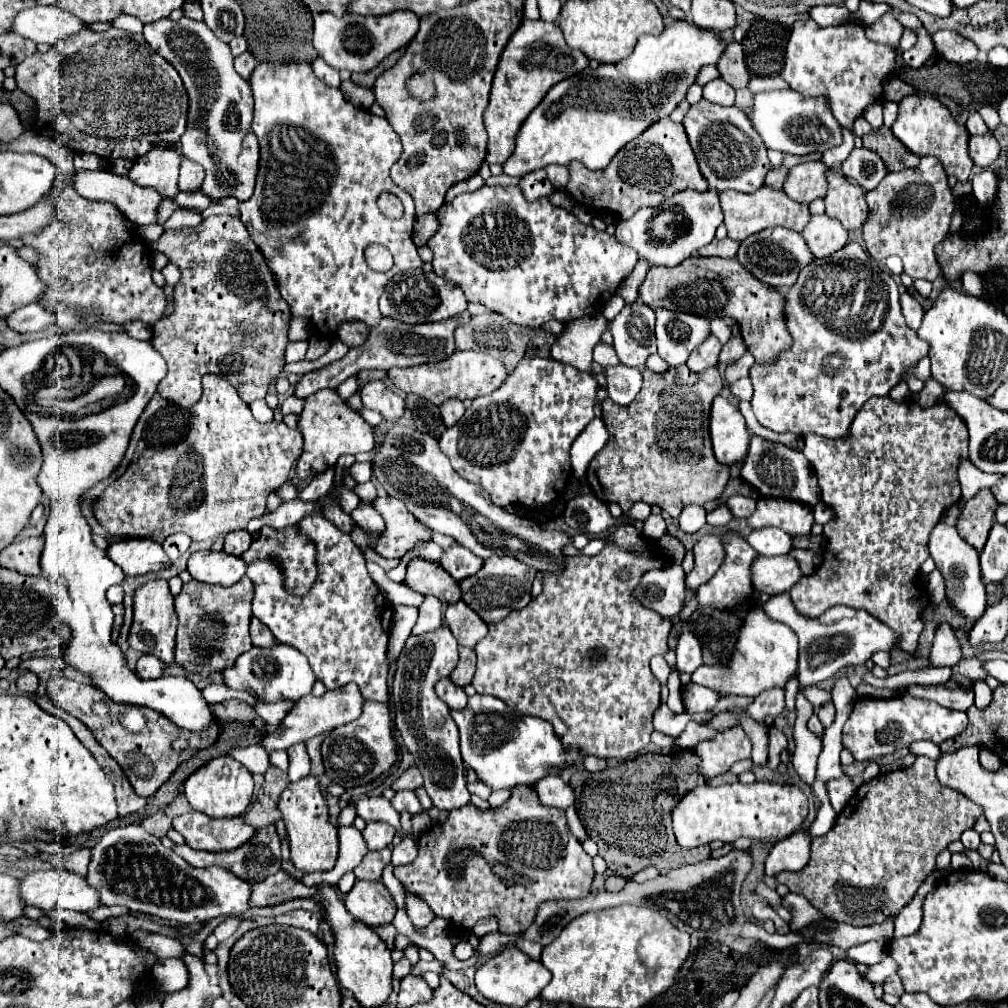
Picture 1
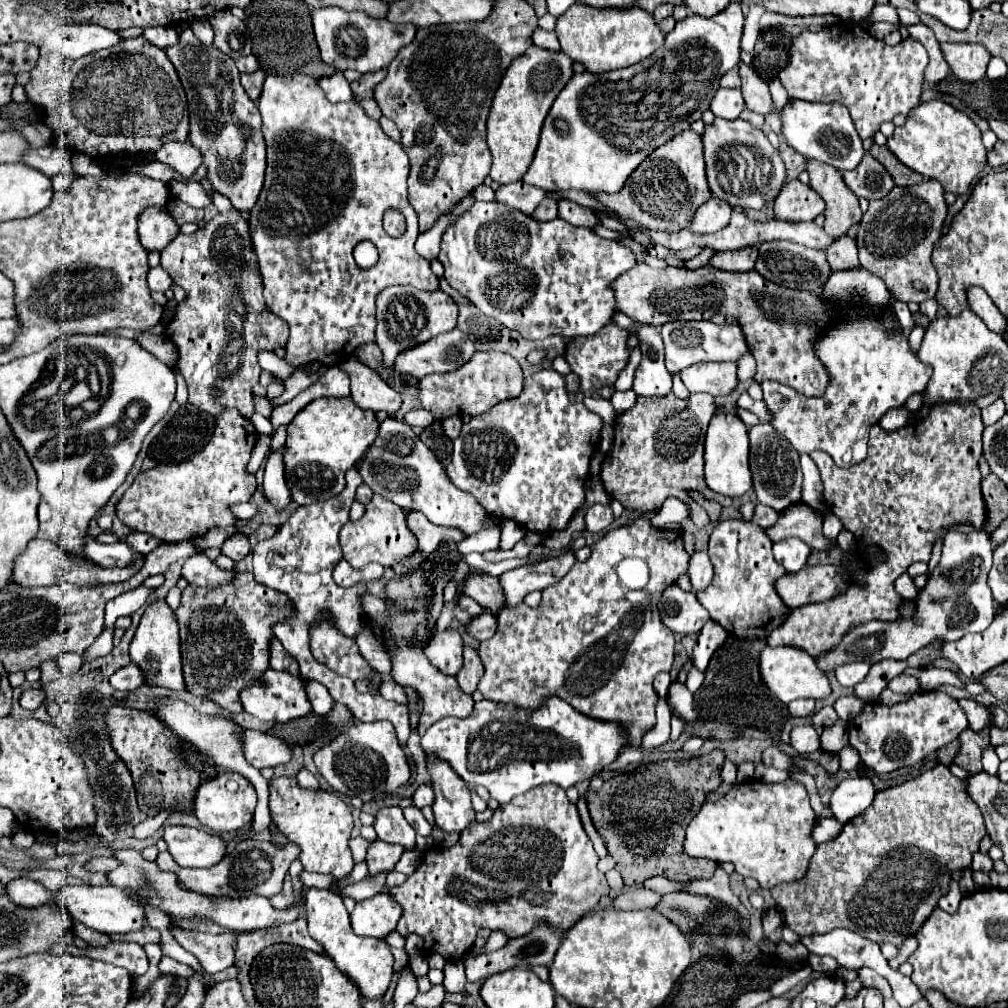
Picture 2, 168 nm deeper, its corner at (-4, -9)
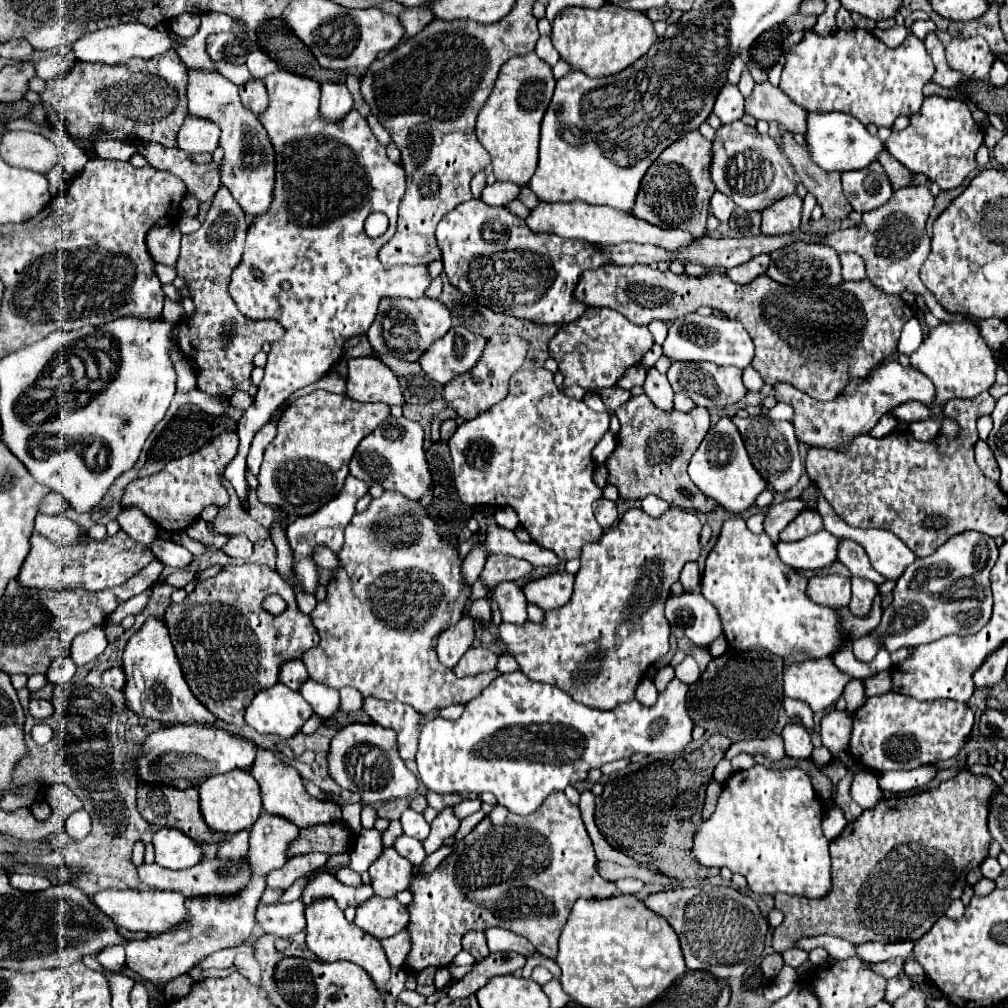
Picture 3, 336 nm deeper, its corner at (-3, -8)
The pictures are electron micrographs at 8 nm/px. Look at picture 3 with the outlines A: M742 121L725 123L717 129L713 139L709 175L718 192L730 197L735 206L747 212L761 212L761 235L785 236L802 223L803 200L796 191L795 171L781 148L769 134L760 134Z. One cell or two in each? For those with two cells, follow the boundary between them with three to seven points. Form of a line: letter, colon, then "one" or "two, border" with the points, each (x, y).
A: two, border (794, 192), (774, 201), (760, 211)

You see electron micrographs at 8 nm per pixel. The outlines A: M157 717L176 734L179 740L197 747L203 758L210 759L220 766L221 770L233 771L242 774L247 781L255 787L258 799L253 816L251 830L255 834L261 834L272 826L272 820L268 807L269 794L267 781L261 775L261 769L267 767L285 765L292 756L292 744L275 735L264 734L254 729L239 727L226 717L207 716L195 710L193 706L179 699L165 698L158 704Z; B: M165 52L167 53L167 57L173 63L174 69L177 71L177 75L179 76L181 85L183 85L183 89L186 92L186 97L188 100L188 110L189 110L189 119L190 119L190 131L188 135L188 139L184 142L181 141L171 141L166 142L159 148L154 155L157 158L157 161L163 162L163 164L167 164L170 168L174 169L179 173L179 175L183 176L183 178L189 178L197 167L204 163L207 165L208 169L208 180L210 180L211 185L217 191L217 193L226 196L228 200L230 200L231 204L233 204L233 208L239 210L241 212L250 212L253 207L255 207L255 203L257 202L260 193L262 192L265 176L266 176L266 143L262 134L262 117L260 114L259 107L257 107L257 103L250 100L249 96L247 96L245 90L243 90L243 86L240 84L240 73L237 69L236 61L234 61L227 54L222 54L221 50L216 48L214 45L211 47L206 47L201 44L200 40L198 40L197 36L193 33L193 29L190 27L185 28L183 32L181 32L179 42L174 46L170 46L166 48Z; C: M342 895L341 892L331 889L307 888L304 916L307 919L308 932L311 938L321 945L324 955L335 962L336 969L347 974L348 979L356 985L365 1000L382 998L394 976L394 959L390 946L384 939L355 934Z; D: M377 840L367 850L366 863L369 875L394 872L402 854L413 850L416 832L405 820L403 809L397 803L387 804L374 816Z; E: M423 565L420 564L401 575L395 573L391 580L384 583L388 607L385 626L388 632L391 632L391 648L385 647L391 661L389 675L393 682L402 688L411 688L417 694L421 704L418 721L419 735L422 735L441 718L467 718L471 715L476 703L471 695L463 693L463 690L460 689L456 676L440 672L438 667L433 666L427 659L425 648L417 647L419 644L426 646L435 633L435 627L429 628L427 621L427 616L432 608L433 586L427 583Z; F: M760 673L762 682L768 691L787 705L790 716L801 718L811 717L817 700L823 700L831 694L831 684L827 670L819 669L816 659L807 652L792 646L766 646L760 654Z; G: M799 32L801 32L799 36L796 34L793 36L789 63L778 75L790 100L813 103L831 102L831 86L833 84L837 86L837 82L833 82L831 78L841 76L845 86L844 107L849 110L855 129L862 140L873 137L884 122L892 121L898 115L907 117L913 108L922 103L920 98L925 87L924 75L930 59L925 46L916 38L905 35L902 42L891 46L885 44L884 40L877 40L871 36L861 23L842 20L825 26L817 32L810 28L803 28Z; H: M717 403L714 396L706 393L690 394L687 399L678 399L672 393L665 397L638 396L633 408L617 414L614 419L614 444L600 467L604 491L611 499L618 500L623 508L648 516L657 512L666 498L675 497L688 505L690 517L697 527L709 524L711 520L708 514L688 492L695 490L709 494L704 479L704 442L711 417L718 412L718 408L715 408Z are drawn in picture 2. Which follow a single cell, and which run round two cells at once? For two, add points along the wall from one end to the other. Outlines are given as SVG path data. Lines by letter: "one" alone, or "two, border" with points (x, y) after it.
A: two, border (243, 728), (238, 735), (243, 757), (259, 771)
B: two, border (189, 139), (201, 154), (202, 162)
C: one
D: two, border (377, 839), (397, 844), (405, 851)
E: one
F: two, border (816, 700), (813, 698), (800, 698), (785, 704)
G: one
H: one

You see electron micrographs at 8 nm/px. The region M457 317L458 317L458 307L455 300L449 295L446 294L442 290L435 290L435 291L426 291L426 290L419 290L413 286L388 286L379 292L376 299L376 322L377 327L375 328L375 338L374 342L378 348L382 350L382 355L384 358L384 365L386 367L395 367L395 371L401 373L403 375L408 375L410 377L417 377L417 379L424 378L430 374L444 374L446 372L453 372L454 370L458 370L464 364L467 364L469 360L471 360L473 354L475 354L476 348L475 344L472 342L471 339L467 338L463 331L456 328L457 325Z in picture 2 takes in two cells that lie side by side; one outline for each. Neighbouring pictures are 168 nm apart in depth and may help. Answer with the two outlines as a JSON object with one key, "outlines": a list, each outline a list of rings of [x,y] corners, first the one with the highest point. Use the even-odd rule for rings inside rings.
{"outlines":[[[[388,286],[376,299],[374,342],[382,350],[384,365],[391,367],[401,352],[415,348],[436,336],[454,330],[458,307],[455,300],[442,290],[426,291],[413,286]]],[[[454,330],[401,352],[392,365],[395,371],[417,379],[430,374],[444,374],[458,370],[475,354],[475,344],[463,331]]]]}

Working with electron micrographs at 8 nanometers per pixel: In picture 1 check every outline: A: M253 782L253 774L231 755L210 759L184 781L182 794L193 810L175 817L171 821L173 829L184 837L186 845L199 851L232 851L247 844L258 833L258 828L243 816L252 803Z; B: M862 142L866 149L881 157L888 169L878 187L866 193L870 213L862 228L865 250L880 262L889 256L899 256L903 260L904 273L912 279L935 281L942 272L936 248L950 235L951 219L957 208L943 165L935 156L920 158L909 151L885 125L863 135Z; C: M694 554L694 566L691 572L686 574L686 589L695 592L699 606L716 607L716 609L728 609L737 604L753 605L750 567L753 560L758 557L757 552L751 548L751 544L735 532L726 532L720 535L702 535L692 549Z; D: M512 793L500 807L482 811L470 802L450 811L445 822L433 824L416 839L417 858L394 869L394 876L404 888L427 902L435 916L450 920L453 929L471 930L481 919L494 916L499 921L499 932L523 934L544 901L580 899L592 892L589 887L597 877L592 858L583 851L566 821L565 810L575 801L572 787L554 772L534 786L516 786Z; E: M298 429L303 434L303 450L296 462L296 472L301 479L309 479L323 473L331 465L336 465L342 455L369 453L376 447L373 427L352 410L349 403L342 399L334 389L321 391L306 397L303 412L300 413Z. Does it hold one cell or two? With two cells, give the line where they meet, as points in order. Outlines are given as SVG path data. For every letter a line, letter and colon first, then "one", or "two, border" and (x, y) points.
A: two, border (193, 810), (198, 810), (215, 818), (242, 815)
B: two, border (920, 158), (918, 164), (914, 167), (888, 171)
C: two, border (722, 536), (724, 549), (722, 562), (716, 571), (695, 592)
D: two, border (533, 786), (534, 793), (543, 804), (564, 810)
E: one

